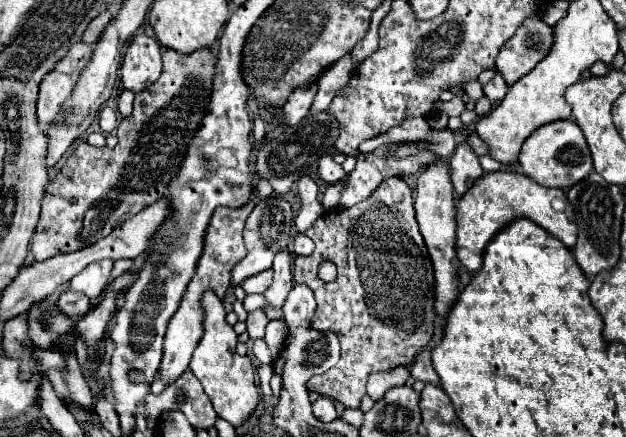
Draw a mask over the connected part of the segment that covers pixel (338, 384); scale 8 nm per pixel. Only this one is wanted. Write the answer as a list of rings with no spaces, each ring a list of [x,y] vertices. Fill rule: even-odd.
[[[390,177],[372,193],[370,199],[364,199],[356,207],[340,211],[332,209],[320,215],[304,235],[316,243],[316,249],[308,257],[296,257],[294,281],[306,283],[314,291],[316,311],[310,319],[312,329],[334,331],[342,345],[342,357],[336,367],[308,379],[308,391],[356,409],[364,397],[368,375],[372,371],[390,371],[400,365],[410,365],[422,347],[430,343],[438,325],[438,317],[434,313],[434,269],[414,217],[412,191],[404,179]],[[324,261],[332,261],[338,267],[338,277],[332,283],[318,279],[318,267]]]

